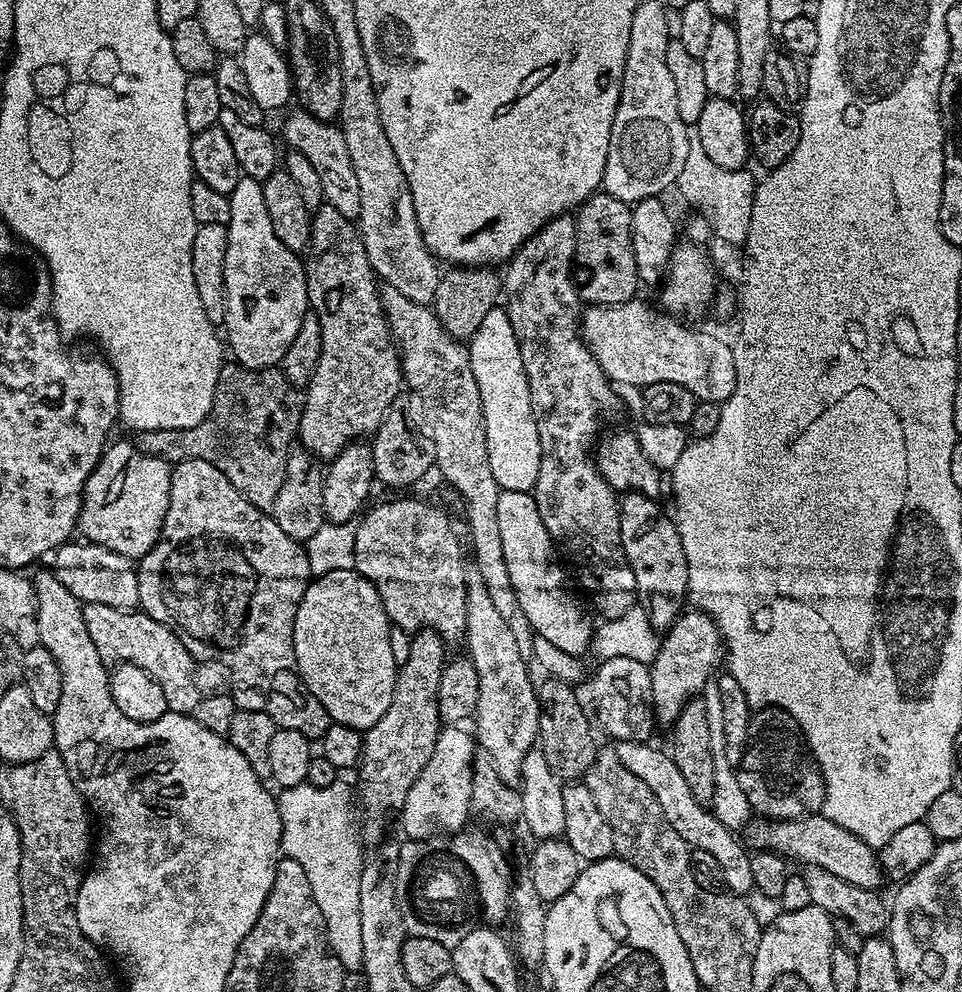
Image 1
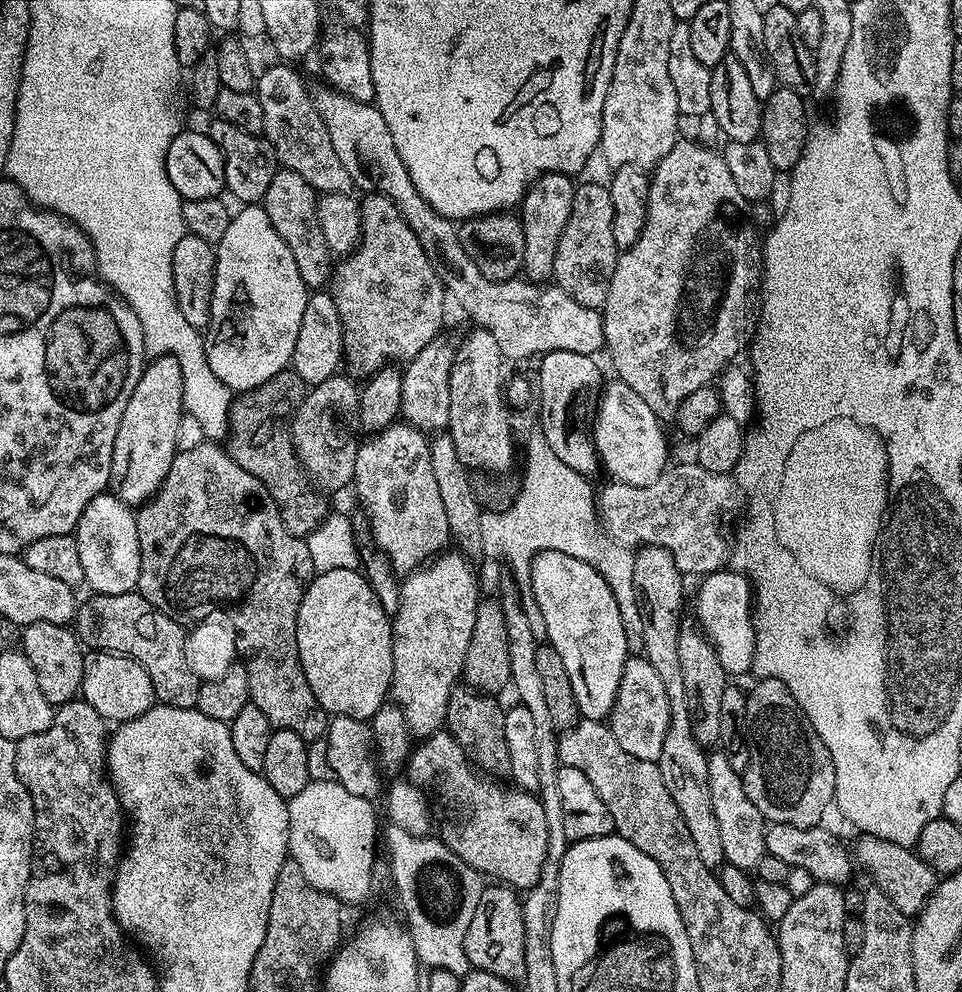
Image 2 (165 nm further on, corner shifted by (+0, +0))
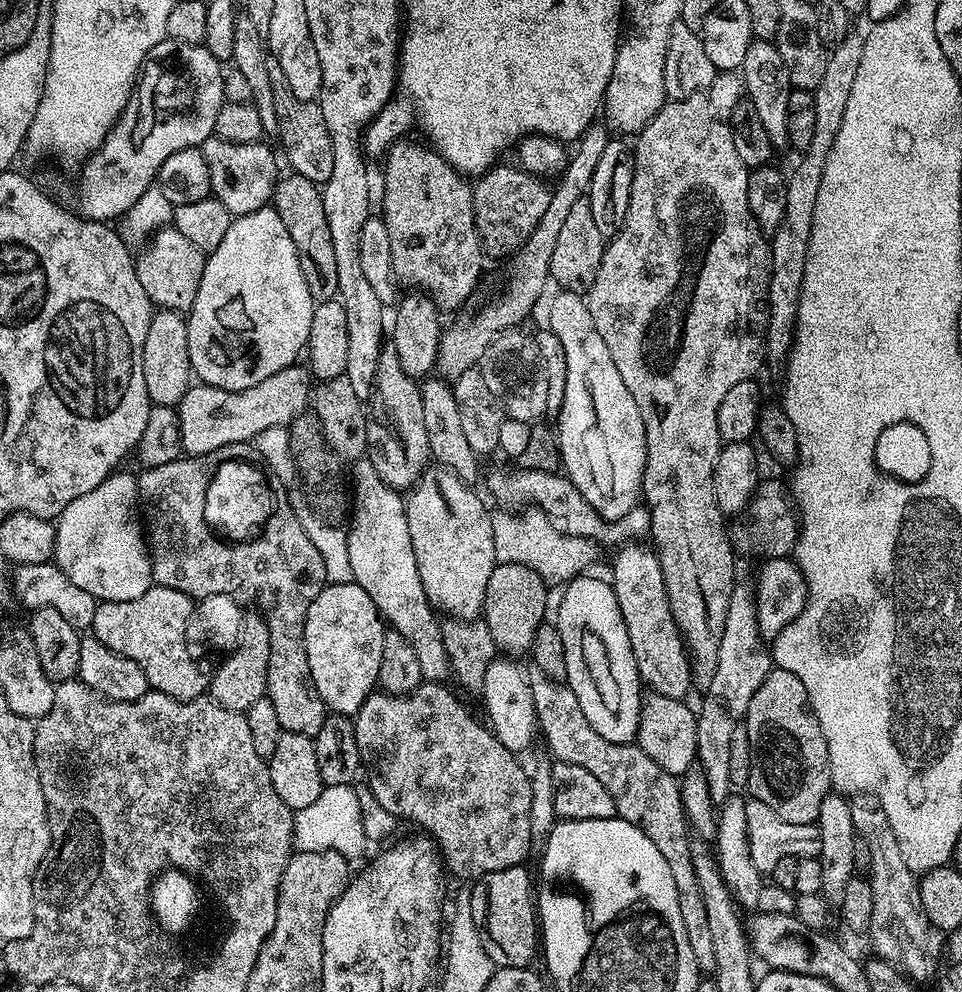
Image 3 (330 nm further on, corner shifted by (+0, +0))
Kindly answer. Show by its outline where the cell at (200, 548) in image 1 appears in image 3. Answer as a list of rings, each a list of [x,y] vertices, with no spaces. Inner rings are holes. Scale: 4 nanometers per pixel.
[[[251,443],[226,445],[205,456],[181,455],[165,465],[144,468],[136,476],[136,495],[142,509],[142,520],[146,525],[146,543],[152,557],[152,579],[161,588],[182,590],[182,594],[193,598],[208,595],[226,594],[244,606],[255,606],[262,613],[266,626],[270,630],[270,666],[266,666],[267,697],[278,714],[281,729],[286,732],[297,732],[315,738],[318,730],[322,730],[322,722],[326,709],[318,690],[314,686],[314,678],[310,674],[310,662],[306,658],[306,642],[304,627],[306,626],[306,610],[310,610],[310,602],[318,598],[318,594],[328,583],[326,578],[326,562],[322,562],[322,554],[318,554],[315,539],[304,529],[302,521],[296,517],[294,509],[286,503],[277,501],[272,505],[272,513],[264,523],[264,527],[251,539],[243,541],[242,546],[220,548],[221,541],[208,540],[205,518],[194,518],[192,498],[194,494],[206,496],[212,475],[226,460],[242,460],[256,464],[258,457]]]

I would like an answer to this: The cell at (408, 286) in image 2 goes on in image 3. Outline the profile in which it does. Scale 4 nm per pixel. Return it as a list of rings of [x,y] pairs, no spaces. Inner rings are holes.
[[[404,138],[397,140],[382,160],[385,168],[382,218],[386,222],[386,230],[390,230],[392,268],[401,285],[409,284],[409,289],[427,292],[437,308],[445,313],[452,312],[471,298],[486,261],[486,253],[480,245],[480,235],[474,222],[473,185],[455,168],[451,168],[439,152],[428,146],[422,148],[407,142]]]

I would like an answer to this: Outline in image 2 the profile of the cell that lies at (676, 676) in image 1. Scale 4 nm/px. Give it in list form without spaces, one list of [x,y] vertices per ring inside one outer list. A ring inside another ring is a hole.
[[[735,570],[710,572],[699,581],[700,589],[696,592],[696,616],[699,627],[705,636],[712,641],[718,654],[718,662],[722,662],[724,671],[729,677],[736,678],[745,672],[751,673],[756,649],[756,626],[754,623],[754,593],[748,579]]]

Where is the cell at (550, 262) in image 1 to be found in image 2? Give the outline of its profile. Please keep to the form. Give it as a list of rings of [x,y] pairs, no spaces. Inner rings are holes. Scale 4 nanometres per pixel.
[[[542,172],[528,187],[518,208],[522,234],[524,235],[523,275],[532,282],[544,282],[549,279],[554,253],[558,251],[558,238],[566,230],[566,218],[570,218],[570,206],[574,198],[574,180],[560,172]]]

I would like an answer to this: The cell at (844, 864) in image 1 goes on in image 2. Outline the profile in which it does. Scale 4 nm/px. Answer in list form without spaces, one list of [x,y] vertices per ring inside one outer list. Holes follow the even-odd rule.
[[[867,834],[857,835],[856,852],[854,848],[854,860],[857,865],[860,864],[868,871],[868,876],[873,880],[875,887],[879,891],[886,894],[886,898],[890,898],[890,902],[894,902],[894,906],[898,906],[898,910],[902,910],[902,914],[909,918],[915,918],[920,915],[921,910],[926,906],[926,902],[932,896],[932,892],[936,889],[938,883],[938,873],[930,866],[926,866],[924,859],[918,855],[912,848],[903,848],[894,842],[886,842],[882,838],[874,838]]]

